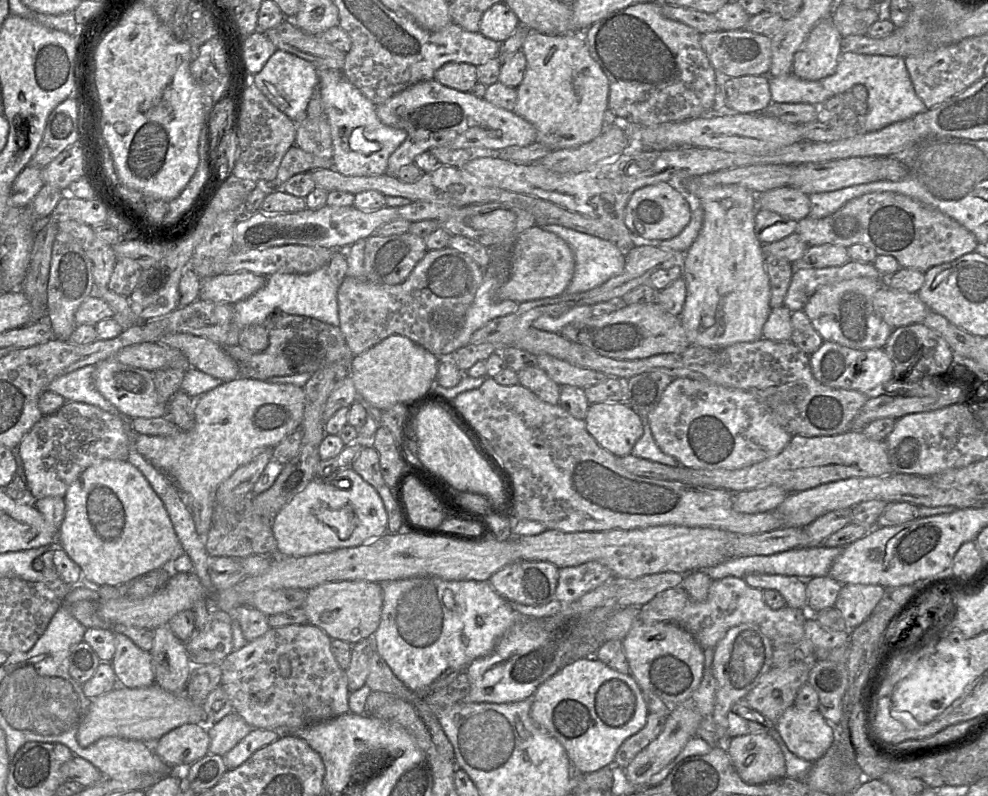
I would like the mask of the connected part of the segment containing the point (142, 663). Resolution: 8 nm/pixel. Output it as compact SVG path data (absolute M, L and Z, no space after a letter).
M115 633L115 638L116 648L110 663L119 684L127 688L143 688L154 684L150 652L139 648L123 634Z

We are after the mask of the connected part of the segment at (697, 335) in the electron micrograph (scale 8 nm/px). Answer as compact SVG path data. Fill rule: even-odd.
M695 179L681 183L666 182L681 194L695 196L704 210L698 237L684 254L682 269L686 283L686 299L679 315L692 346L725 348L738 342L753 342L763 337L762 329L771 312L770 282L765 270L763 244L755 233L757 194L739 185L705 187Z

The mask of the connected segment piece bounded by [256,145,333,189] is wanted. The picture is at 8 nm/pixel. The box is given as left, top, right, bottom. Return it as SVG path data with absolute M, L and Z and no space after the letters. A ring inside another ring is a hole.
M293 145L283 157L276 179L273 182L256 184L272 184L273 189L279 189L290 177L317 169L333 169L332 158L318 157Z

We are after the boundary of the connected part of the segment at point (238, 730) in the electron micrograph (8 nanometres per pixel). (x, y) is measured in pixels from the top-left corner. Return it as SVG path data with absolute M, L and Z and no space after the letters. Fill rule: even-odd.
M235 711L224 716L217 723L207 725L210 737L209 753L224 756L234 748L253 727Z

